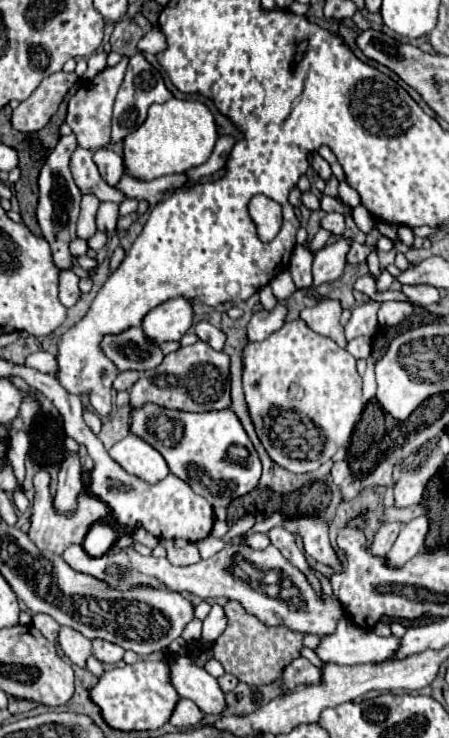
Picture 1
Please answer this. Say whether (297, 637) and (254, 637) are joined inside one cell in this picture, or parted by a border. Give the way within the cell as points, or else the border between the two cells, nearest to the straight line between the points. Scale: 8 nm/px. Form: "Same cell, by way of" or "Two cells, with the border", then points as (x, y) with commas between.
Same cell, by way of (279, 642)

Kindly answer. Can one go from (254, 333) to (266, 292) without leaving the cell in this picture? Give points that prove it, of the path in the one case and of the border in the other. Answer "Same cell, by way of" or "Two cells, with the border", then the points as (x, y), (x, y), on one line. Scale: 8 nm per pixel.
Two cells, with the border (264, 309), (268, 312), (271, 312), (271, 310), (273, 310), (274, 308), (274, 305), (277, 304), (278, 299)

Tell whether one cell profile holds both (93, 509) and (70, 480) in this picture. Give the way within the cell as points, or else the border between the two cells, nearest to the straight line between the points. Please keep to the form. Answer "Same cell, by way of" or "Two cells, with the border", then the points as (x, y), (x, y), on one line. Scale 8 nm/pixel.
Two cells, with the border (54, 497), (54, 507), (57, 512), (72, 514), (76, 512), (78, 508), (77, 498), (82, 489), (85, 488)

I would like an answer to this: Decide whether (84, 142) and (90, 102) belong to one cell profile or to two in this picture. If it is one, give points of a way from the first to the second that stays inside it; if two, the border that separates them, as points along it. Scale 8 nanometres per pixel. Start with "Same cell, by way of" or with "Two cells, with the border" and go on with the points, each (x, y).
Same cell, by way of (85, 123)

